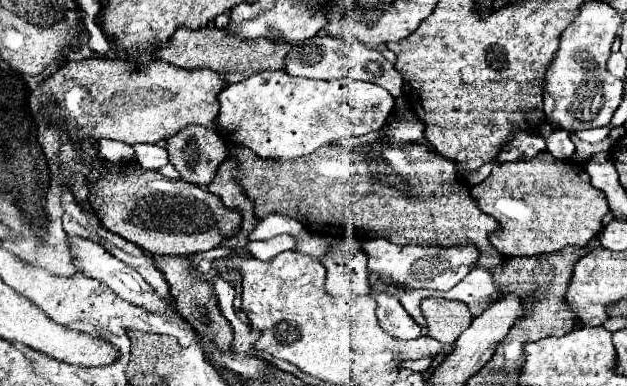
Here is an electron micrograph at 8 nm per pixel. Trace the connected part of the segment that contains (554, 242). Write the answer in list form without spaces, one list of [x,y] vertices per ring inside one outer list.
[[[542,151],[532,159],[518,159],[510,163],[494,161],[490,177],[470,187],[470,195],[480,211],[498,221],[500,227],[490,235],[490,243],[506,257],[554,253],[566,245],[584,247],[592,237],[602,231],[604,219],[610,213],[606,195],[600,189],[592,187],[590,175],[584,171],[584,167],[572,159],[556,159],[548,151]]]

